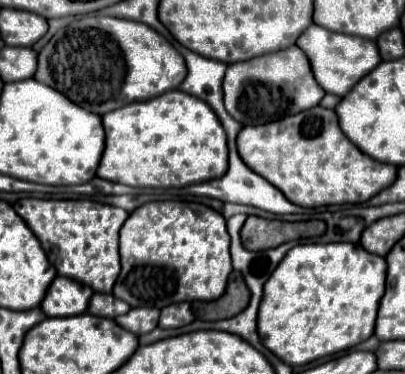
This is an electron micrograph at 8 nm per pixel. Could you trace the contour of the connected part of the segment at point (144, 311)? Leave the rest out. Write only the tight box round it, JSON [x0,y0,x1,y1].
[115,307,159,335]

